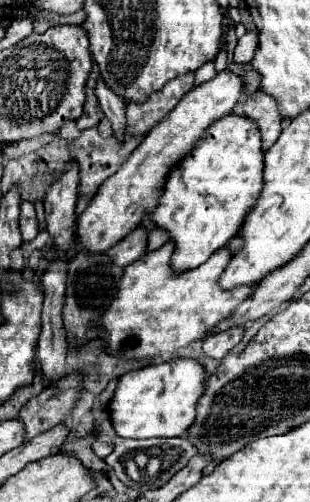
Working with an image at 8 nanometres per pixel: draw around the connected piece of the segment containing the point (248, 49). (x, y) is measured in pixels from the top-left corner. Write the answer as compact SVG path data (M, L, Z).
M245 32L245 36L239 38L239 42L237 42L233 60L235 62L249 62L253 58L255 50L257 50L257 36L251 32Z

